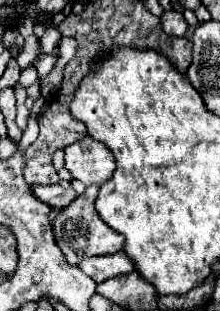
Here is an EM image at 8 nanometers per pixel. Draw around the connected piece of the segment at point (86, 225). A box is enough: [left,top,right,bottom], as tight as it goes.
[53,185,123,267]

